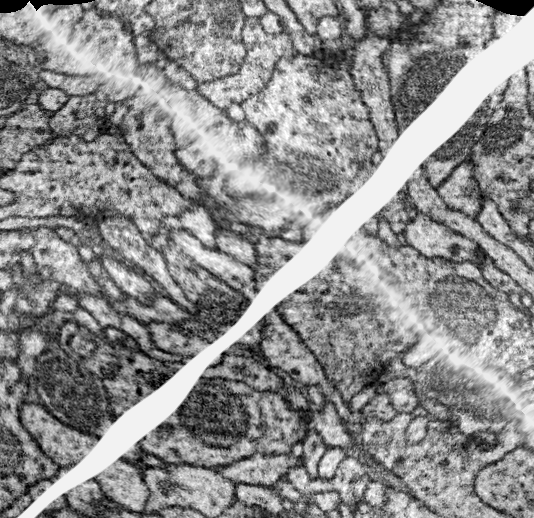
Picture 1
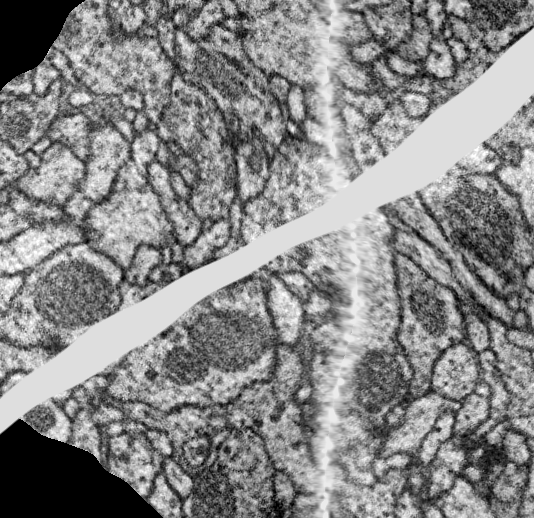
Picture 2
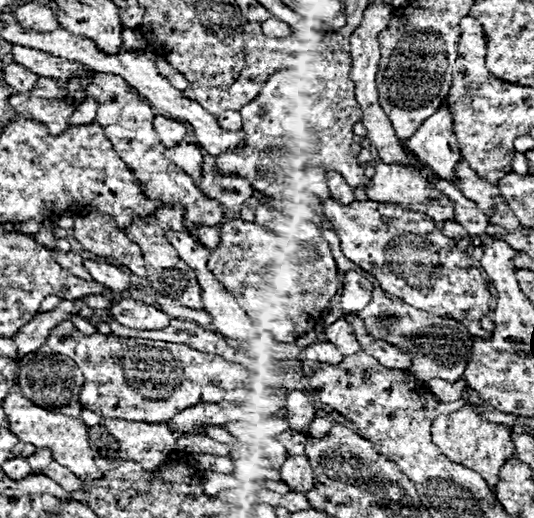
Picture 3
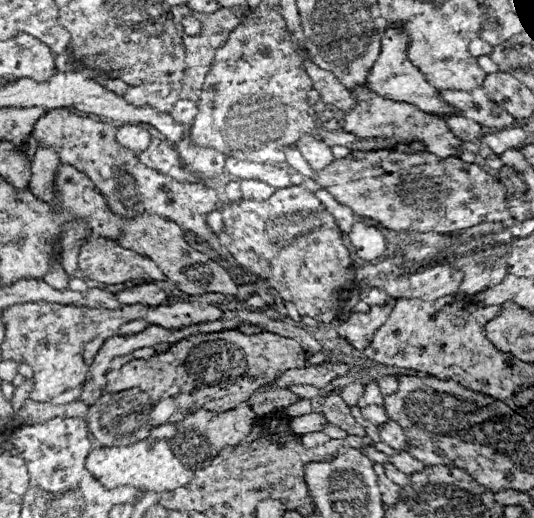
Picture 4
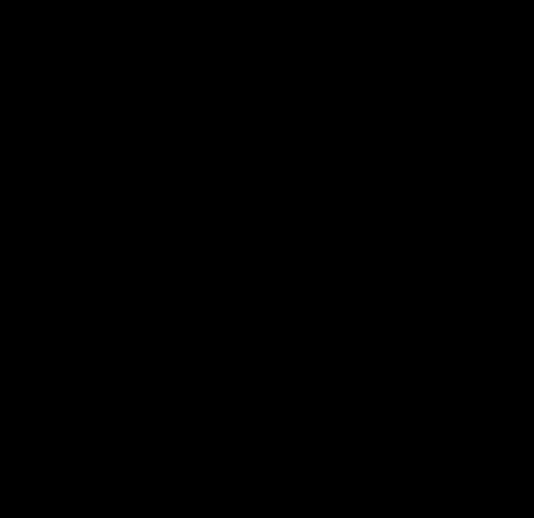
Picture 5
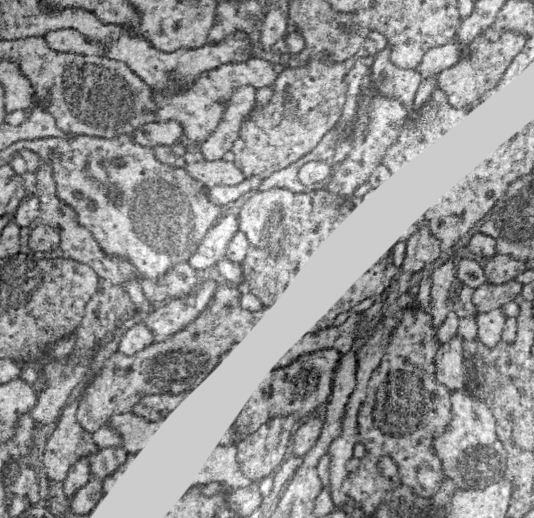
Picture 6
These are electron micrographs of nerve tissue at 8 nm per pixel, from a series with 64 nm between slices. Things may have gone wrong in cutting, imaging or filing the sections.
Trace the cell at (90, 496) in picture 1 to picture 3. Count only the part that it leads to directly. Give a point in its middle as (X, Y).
(40, 461)

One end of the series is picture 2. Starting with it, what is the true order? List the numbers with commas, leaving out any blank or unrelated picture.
2, 6, 4, 3, 1

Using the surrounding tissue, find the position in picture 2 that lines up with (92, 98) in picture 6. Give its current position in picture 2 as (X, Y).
(71, 298)

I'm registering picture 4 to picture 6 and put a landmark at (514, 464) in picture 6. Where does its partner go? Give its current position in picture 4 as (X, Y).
(206, 475)

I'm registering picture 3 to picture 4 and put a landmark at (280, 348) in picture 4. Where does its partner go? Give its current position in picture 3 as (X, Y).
(221, 374)

